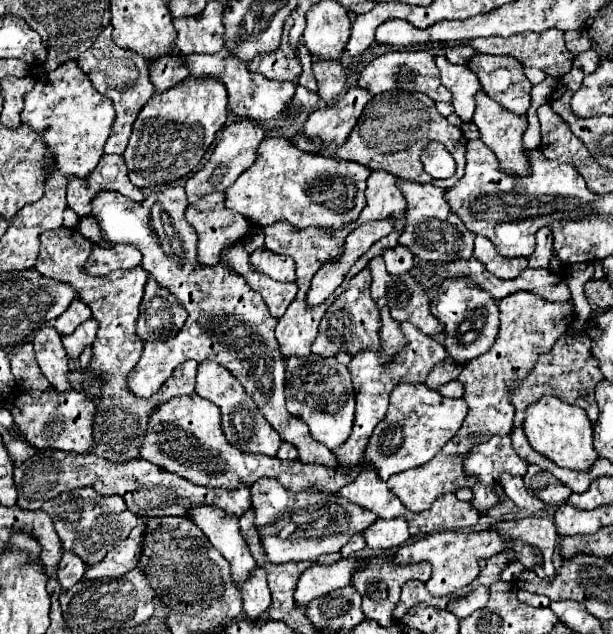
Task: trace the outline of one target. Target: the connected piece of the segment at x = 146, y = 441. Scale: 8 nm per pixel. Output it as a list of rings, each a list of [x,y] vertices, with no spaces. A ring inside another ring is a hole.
[[[198,394],[172,398],[150,412],[148,428],[142,436],[140,458],[168,472],[174,472],[198,486],[224,490],[250,486],[258,478],[266,476],[276,478],[284,488],[292,492],[312,490],[324,494],[338,494],[340,488],[352,482],[364,468],[362,464],[340,464],[336,468],[326,468],[320,464],[304,464],[300,460],[278,460],[268,458],[264,454],[244,454],[224,438],[224,432],[220,428],[220,410]]]

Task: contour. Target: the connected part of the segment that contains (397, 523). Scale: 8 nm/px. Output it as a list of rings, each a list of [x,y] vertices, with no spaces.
[[[404,518],[376,520],[366,530],[362,530],[366,548],[376,552],[392,552],[410,540],[408,524]]]

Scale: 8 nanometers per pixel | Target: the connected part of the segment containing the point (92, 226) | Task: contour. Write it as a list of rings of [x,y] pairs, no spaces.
[[[93,216],[80,218],[76,229],[92,243],[102,244],[105,248],[112,248],[113,245],[108,244],[101,235],[100,227],[97,220]]]

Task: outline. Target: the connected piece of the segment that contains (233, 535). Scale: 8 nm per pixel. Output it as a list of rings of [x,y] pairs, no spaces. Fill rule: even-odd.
[[[212,506],[192,508],[190,518],[206,534],[212,546],[230,562],[234,586],[240,588],[256,568],[256,562],[248,552],[246,540],[240,536],[238,518],[232,518],[230,514],[224,514],[224,510],[216,510]]]

